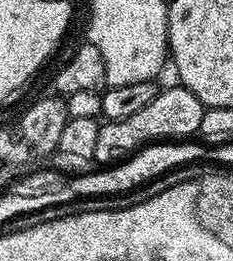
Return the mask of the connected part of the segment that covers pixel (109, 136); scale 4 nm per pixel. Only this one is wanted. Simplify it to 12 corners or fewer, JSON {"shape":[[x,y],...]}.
{"shape":[[173,84],[128,120],[103,121],[93,161],[199,133],[199,98]]}

